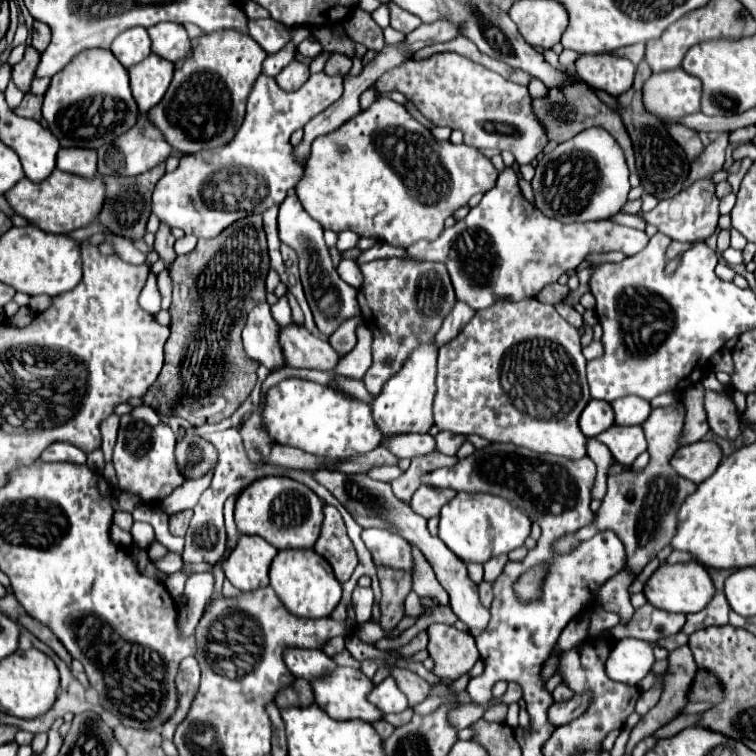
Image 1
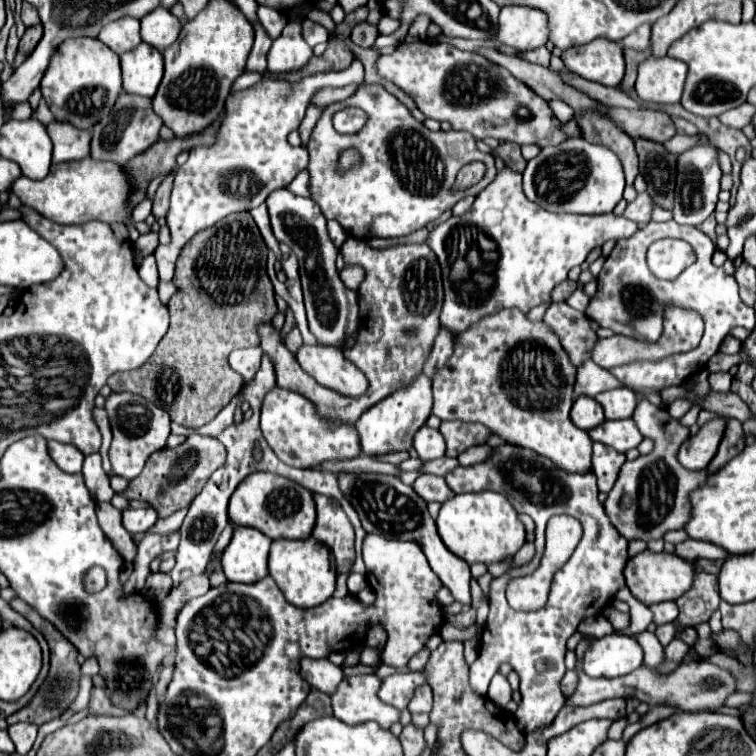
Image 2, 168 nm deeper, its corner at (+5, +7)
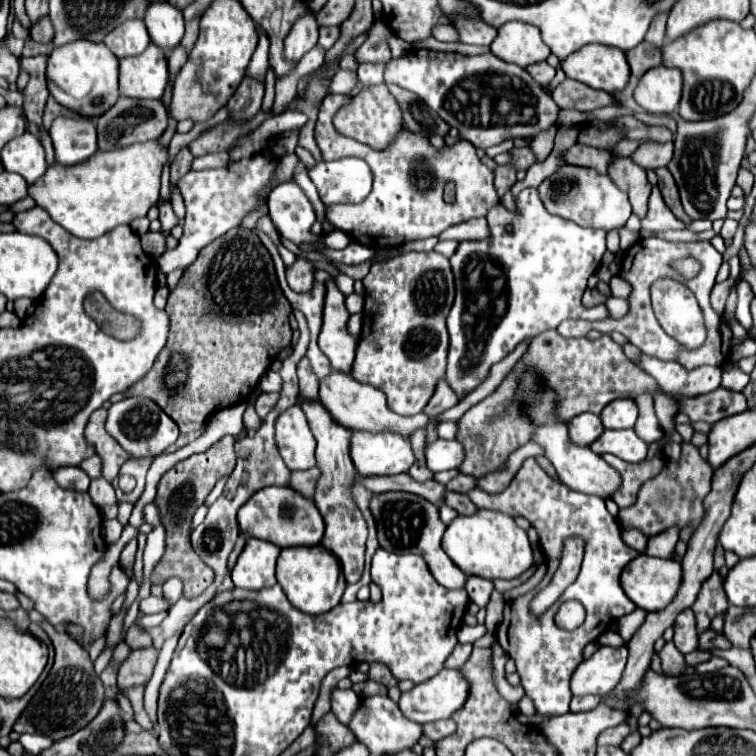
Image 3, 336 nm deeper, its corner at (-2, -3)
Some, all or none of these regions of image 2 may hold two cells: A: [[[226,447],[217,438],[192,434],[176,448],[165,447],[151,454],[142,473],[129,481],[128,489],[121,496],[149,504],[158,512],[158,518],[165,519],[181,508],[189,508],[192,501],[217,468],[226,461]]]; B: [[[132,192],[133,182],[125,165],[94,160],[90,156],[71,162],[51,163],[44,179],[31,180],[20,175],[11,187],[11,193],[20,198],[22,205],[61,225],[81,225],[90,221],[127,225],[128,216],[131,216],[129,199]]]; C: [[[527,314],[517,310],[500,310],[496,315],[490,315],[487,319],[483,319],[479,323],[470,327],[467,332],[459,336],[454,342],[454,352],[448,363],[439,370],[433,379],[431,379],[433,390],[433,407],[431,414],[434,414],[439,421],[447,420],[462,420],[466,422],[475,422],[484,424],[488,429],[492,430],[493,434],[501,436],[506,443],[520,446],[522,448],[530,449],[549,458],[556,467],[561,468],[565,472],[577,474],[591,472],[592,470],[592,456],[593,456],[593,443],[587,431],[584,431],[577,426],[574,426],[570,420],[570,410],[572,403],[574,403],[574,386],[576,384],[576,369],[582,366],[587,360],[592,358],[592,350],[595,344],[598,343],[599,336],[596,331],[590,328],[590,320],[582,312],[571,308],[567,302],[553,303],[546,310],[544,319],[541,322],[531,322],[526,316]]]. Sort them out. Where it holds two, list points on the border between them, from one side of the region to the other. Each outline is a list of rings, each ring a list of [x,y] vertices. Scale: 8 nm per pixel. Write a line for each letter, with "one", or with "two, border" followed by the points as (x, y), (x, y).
A: one
B: one
C: two, border (543, 321), (542, 323), (559, 340), (560, 346), (576, 368)

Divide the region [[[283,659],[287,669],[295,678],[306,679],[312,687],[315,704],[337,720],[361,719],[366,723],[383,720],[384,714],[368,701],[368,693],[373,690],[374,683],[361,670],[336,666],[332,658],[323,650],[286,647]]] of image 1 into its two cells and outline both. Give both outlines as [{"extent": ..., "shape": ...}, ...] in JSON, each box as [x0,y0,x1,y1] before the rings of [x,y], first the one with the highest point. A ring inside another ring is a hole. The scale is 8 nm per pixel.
[{"extent":[283,647,336,682],"shape":[[[286,647],[283,659],[295,678],[306,679],[308,682],[336,667],[332,658],[319,649]]]},{"extent":[310,666,384,724],"shape":[[[336,666],[331,671],[324,672],[324,674],[311,680],[310,686],[315,699],[314,703],[320,709],[324,709],[327,715],[333,719],[361,719],[361,721],[371,724],[377,720],[383,720],[384,714],[368,701],[368,693],[373,690],[374,683],[359,669]]]}]

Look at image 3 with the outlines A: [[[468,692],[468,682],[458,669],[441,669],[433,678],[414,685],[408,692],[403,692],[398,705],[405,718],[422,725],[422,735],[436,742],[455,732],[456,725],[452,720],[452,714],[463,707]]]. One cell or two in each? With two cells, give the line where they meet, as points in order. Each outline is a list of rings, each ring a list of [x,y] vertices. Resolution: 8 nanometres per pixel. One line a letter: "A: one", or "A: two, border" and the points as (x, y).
A: two, border (451, 719), (448, 717), (442, 718), (426, 722), (422, 725)

